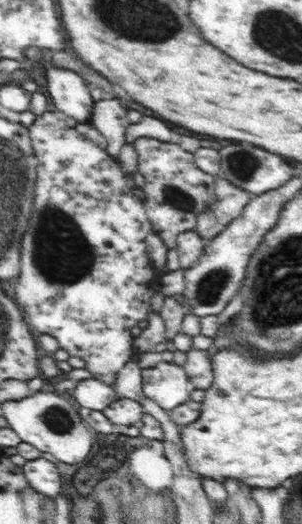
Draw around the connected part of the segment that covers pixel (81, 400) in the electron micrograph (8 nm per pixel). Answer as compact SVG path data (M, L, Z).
M93 377L77 381L74 396L80 407L87 407L93 411L103 411L111 402L119 399L114 386Z

